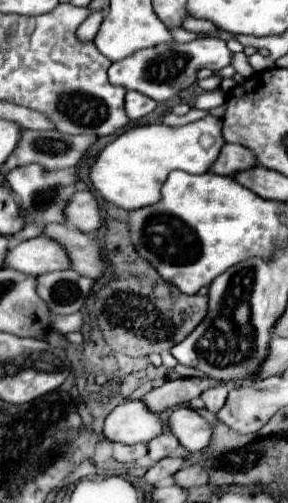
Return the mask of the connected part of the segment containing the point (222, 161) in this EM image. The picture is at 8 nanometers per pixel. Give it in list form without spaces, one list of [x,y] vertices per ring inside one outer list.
[[[225,143],[221,147],[219,157],[215,159],[215,163],[211,165],[209,173],[215,175],[233,175],[239,169],[249,169],[257,165],[253,153],[241,145],[233,145],[233,143]]]

